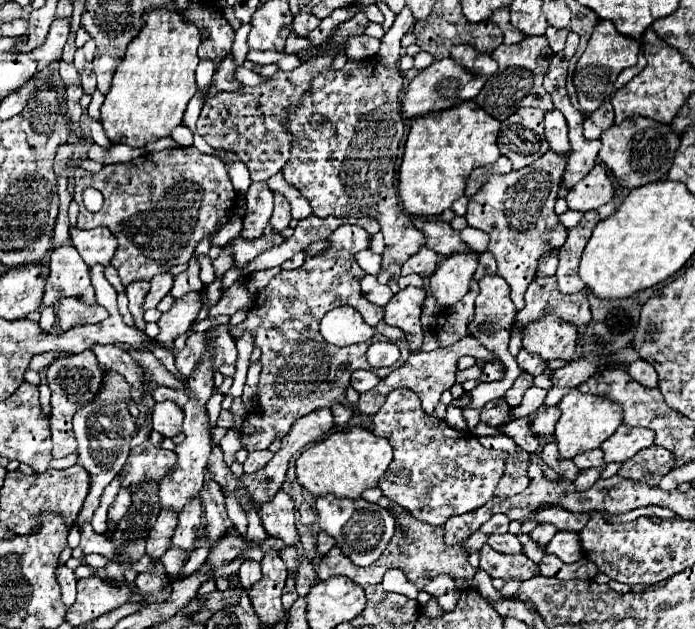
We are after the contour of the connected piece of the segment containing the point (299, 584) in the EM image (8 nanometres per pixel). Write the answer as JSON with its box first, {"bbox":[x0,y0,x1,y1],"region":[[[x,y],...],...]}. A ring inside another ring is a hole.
{"bbox":[296,562,316,596],"region":[[[300,562],[296,568],[296,592],[306,596],[306,592],[316,584],[316,572],[310,562]]]}

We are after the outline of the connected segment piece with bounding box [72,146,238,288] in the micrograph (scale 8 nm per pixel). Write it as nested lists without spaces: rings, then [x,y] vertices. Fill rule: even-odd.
[[[194,146],[144,154],[126,164],[108,164],[98,174],[88,172],[84,168],[76,168],[72,196],[80,206],[80,214],[78,214],[80,230],[90,230],[94,226],[108,226],[110,232],[116,234],[118,250],[110,264],[118,270],[118,276],[126,288],[134,280],[152,280],[152,276],[168,272],[174,264],[188,262],[192,258],[196,244],[214,230],[218,218],[226,216],[226,208],[230,212],[230,208],[234,208],[238,198],[228,178],[226,166],[214,156],[200,154]],[[86,188],[96,188],[104,196],[104,206],[98,214],[88,212],[82,204],[82,192]]]

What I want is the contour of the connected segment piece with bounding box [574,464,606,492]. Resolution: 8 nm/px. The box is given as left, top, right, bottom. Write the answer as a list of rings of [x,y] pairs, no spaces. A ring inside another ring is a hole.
[[[606,464],[602,466],[602,468],[588,468],[588,470],[580,470],[580,474],[578,474],[578,478],[574,480],[574,484],[576,484],[576,488],[582,492],[582,490],[586,490],[586,488],[590,488],[598,478],[600,478],[600,474],[602,474],[602,470],[606,468]]]

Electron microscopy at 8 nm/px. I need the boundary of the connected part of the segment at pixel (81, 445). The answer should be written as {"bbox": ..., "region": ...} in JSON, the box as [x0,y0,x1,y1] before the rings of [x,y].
{"bbox":[74,370,136,524],"region":[[[108,370],[100,394],[88,406],[78,410],[74,416],[74,432],[76,432],[76,440],[78,440],[78,464],[82,464],[90,472],[90,478],[92,478],[90,492],[86,496],[80,516],[76,520],[78,524],[84,520],[92,520],[92,514],[100,504],[102,490],[114,480],[114,476],[120,472],[120,468],[124,466],[124,462],[128,458],[130,440],[136,434],[134,418],[126,410],[128,400],[132,400],[132,398],[130,398],[130,388],[128,388],[126,380],[120,374]]]}

